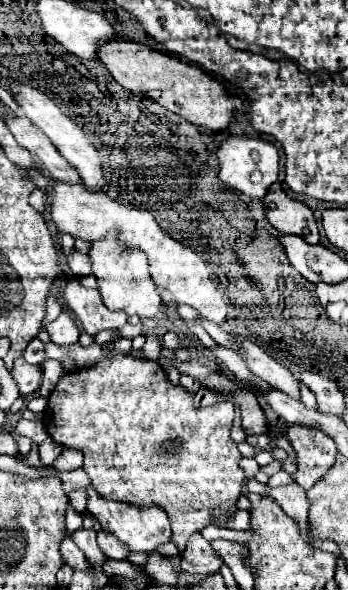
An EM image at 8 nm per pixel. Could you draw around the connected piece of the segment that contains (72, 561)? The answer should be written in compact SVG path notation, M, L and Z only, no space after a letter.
M66 538L66 540L62 542L62 558L64 558L64 562L66 562L68 566L72 566L74 570L88 570L88 568L90 568L88 560L82 556L82 552L78 550L78 546L76 546L70 538Z

